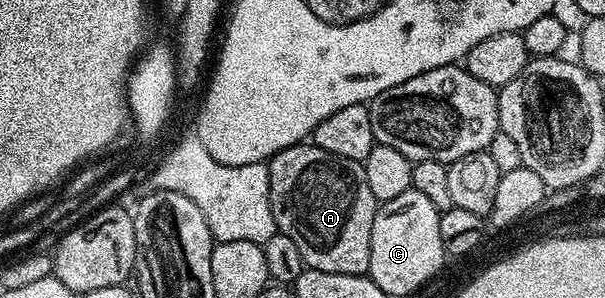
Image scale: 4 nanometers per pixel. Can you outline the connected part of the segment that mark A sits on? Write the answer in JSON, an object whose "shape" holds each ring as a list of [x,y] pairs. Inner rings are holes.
{"shape":[[[301,143],[278,151],[267,167],[277,230],[294,239],[305,266],[338,275],[365,276],[370,267],[370,235],[378,203],[370,183],[366,183],[363,164]]]}

